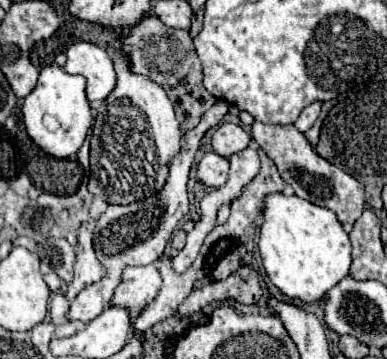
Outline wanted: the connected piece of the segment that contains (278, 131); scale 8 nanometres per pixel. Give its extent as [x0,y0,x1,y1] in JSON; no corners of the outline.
[252,121,364,223]

